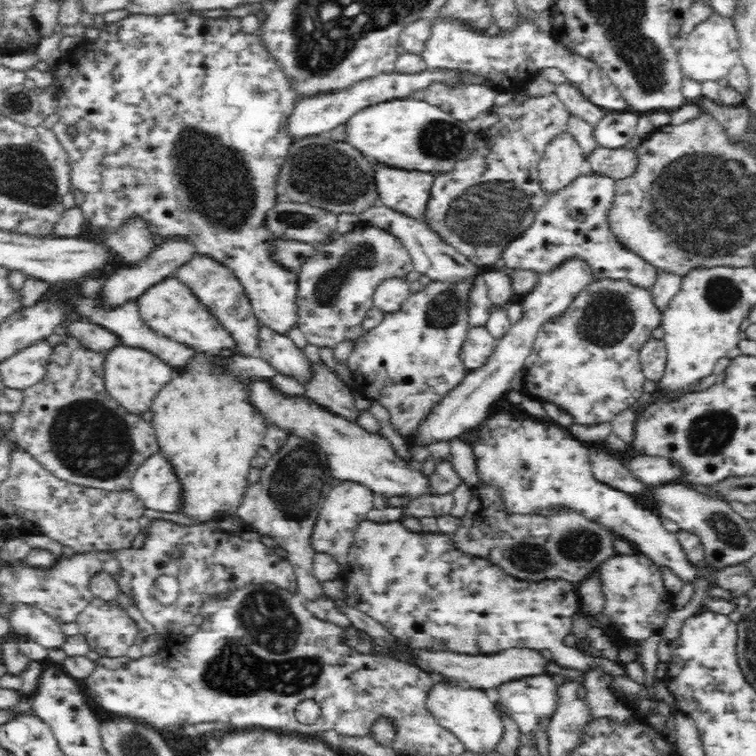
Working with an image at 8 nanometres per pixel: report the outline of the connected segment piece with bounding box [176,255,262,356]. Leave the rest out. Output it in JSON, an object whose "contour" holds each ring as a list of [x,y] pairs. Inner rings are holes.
{"contour":[[[198,255],[190,262],[183,264],[176,276],[181,277],[193,293],[207,306],[212,315],[218,319],[226,334],[230,335],[233,350],[244,356],[260,356],[261,350],[261,324],[253,311],[249,296],[237,276],[234,276],[231,268],[222,265],[219,261]]]}

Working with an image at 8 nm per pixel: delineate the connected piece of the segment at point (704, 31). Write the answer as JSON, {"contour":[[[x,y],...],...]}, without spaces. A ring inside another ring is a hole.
{"contour":[[[712,12],[704,22],[697,24],[687,38],[679,40],[676,44],[676,53],[683,76],[698,82],[720,80],[727,76],[736,62],[740,62],[740,42],[733,20],[719,16],[715,12]]]}

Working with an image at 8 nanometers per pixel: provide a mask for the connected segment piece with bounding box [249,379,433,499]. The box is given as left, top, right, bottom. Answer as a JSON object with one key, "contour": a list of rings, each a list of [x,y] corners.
{"contour":[[[256,379],[250,383],[253,403],[261,409],[268,418],[268,422],[275,422],[282,428],[293,429],[294,432],[317,441],[330,459],[334,478],[360,484],[372,494],[378,493],[387,498],[410,496],[412,499],[418,499],[432,494],[430,476],[428,477],[422,472],[422,463],[416,463],[412,460],[412,456],[398,453],[388,437],[368,432],[360,426],[359,422],[355,423],[334,415],[306,396],[284,397],[284,395],[272,391],[269,384],[268,379]]]}

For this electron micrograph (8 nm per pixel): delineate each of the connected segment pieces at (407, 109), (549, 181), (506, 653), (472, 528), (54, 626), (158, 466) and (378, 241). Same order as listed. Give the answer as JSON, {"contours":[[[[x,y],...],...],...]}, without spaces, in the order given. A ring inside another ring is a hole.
{"contours":[[[[412,96],[391,97],[391,100],[367,105],[365,108],[358,110],[345,122],[345,125],[347,141],[352,146],[361,150],[365,156],[393,165],[396,168],[439,174],[452,170],[458,160],[466,160],[478,148],[476,146],[478,134],[472,132],[466,122],[454,118],[441,106],[434,105],[426,100],[414,100]]],[[[570,133],[557,136],[537,166],[538,184],[543,194],[553,195],[586,173],[584,155],[583,148]]],[[[354,625],[340,627],[340,629],[342,629],[342,640],[344,645],[360,654],[384,655],[390,657],[391,659],[406,661],[415,667],[420,667],[420,669],[426,671],[427,673],[440,675],[448,681],[464,684],[472,688],[482,689],[483,691],[489,693],[509,680],[516,680],[519,677],[524,676],[548,675],[548,664],[552,662],[552,660],[546,658],[546,656],[542,654],[541,649],[538,648],[510,647],[500,649],[502,652],[496,652],[496,654],[494,654],[494,652],[492,652],[492,654],[480,654],[480,652],[458,652],[457,649],[429,648],[426,645],[423,645],[422,648],[418,648],[417,645],[402,643],[402,641],[399,641],[398,639],[395,639],[394,641],[380,641],[377,640],[376,636],[372,636],[364,629],[356,628]]],[[[479,482],[472,487],[472,498],[468,502],[467,512],[460,520],[460,526],[452,533],[453,539],[466,552],[484,556],[506,572],[526,580],[564,579],[578,584],[594,568],[602,564],[614,551],[614,534],[606,526],[580,513],[574,506],[557,506],[550,513],[516,513],[508,511],[502,487]]],[[[17,604],[11,612],[9,624],[17,635],[28,642],[37,642],[48,648],[58,649],[66,642],[61,621],[39,607]]],[[[162,450],[148,456],[131,481],[131,491],[141,497],[146,509],[162,513],[184,512],[184,488],[181,474]]],[[[363,222],[362,228],[355,227],[349,232],[342,232],[337,240],[330,239],[330,243],[324,243],[317,255],[306,260],[302,264],[298,279],[298,322],[297,327],[307,338],[307,342],[318,348],[330,348],[334,350],[346,339],[346,332],[352,326],[360,325],[366,316],[366,312],[373,306],[373,294],[376,287],[389,278],[405,278],[412,271],[413,262],[402,241],[388,232],[385,228]]]]}

